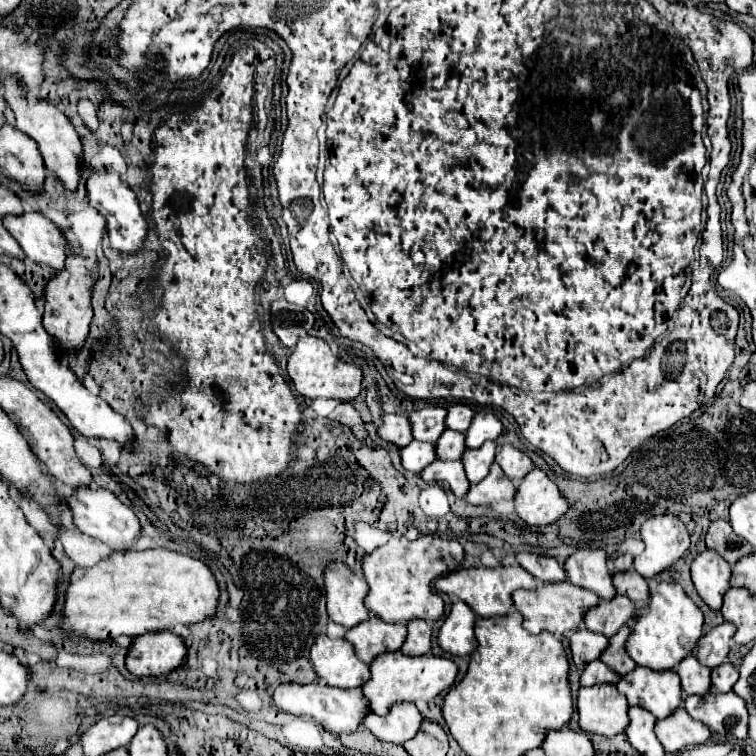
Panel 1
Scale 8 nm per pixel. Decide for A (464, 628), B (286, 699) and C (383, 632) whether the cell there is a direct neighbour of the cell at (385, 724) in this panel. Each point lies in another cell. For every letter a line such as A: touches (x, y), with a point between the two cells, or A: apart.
A: apart
B: touches (364, 719)
C: apart

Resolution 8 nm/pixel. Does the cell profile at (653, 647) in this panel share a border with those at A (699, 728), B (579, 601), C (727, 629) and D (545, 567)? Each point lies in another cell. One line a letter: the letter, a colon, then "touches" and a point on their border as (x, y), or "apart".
A: apart
B: apart
C: touches (697, 643)
D: apart

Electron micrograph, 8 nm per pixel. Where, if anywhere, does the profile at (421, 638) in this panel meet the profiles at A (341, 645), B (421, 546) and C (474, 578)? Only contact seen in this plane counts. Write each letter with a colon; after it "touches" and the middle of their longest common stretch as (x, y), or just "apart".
A: apart
B: touches (420, 618)
C: apart

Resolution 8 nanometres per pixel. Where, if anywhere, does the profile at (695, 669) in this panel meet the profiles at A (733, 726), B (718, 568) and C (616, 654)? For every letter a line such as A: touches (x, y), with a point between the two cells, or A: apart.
A: touches (698, 695)
B: apart
C: apart

